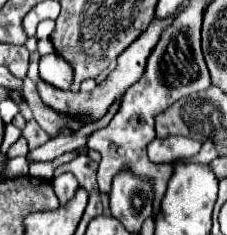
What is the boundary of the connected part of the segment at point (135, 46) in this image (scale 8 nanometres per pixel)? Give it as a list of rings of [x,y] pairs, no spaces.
[[[153,18],[151,26],[147,28],[147,32],[143,32],[119,58],[117,58],[117,66],[115,70],[103,80],[97,84],[97,88],[93,92],[65,92],[65,90],[59,90],[59,88],[53,88],[53,86],[47,86],[43,80],[37,84],[37,90],[39,90],[39,96],[41,100],[45,102],[45,106],[53,108],[55,112],[63,114],[63,116],[73,116],[73,118],[79,118],[83,122],[95,122],[99,120],[103,114],[107,114],[111,102],[115,102],[115,98],[121,98],[125,94],[125,90],[141,78],[143,70],[145,70],[145,62],[151,54],[151,50],[155,48],[155,42],[159,40],[159,34],[165,30],[165,26],[171,24],[171,18],[165,18],[163,22],[159,22],[159,18]]]

